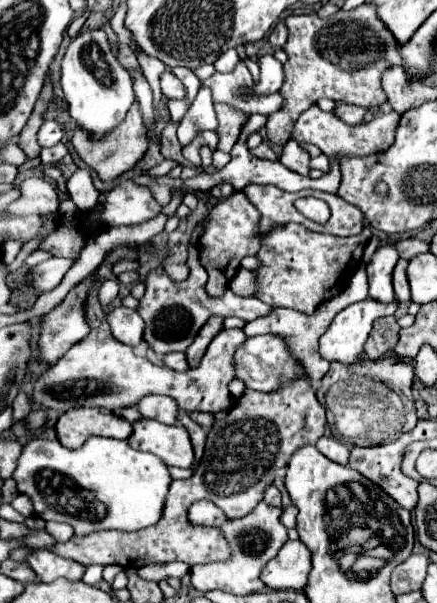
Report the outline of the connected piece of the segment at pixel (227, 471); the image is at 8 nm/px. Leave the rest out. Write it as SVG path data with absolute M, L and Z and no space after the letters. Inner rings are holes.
M306 379L282 383L282 387L272 393L246 389L232 411L224 419L214 421L206 439L204 457L200 459L198 469L194 469L194 475L190 479L172 481L170 495L166 495L166 511L162 511L162 519L154 527L132 533L96 531L86 537L74 535L66 543L48 547L48 551L74 559L86 567L120 565L140 569L150 563L184 561L188 565L198 565L228 559L230 549L218 529L188 521L186 511L190 505L208 499L232 519L250 513L262 501L264 491L272 485L276 469L286 465L298 447L304 447L306 443L314 445L322 437L324 425L324 409Z

